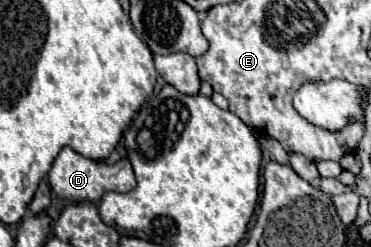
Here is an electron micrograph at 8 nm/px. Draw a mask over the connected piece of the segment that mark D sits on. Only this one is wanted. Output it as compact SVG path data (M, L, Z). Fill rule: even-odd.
M65 147L57 155L57 159L49 171L49 185L57 193L59 199L67 199L67 201L75 201L75 203L99 201L109 191L127 193L127 191L135 189L135 175L133 175L129 159L121 159L115 165L95 163L95 161L85 159L83 155L75 153L71 147Z

